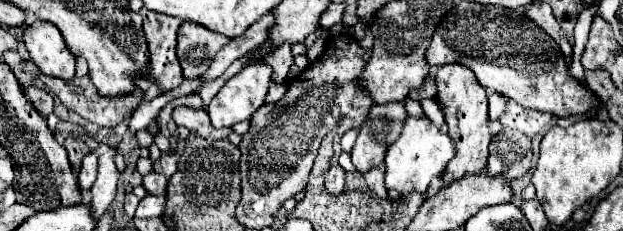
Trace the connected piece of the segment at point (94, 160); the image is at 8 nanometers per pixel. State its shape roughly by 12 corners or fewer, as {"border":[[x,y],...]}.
{"border":[[90,152],[78,173],[81,189],[90,189],[98,174],[98,154]]}

